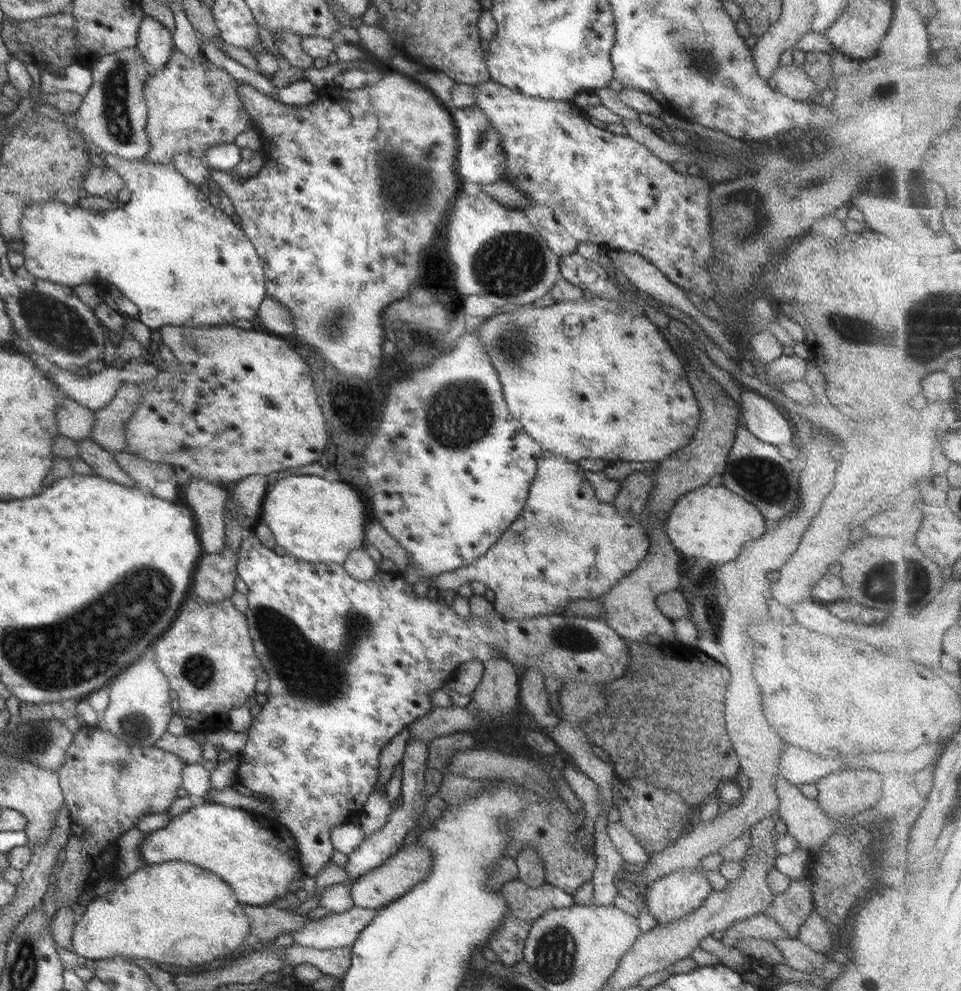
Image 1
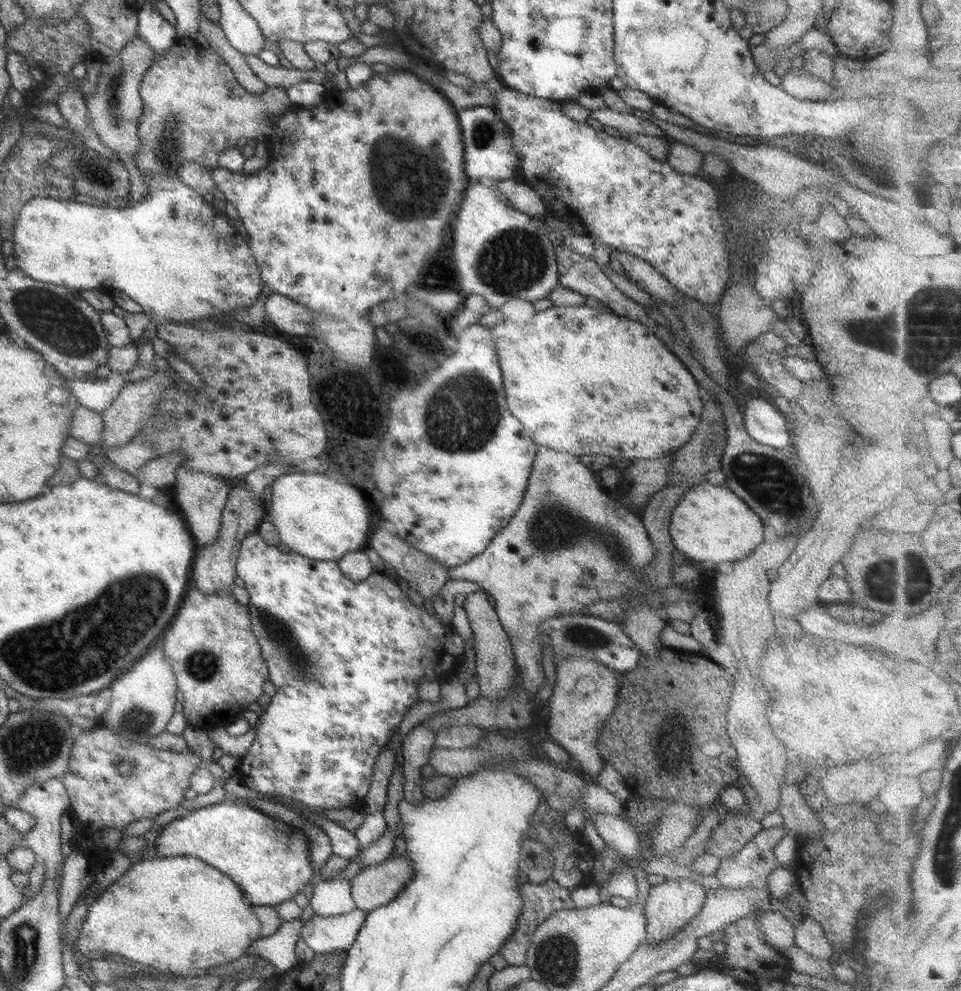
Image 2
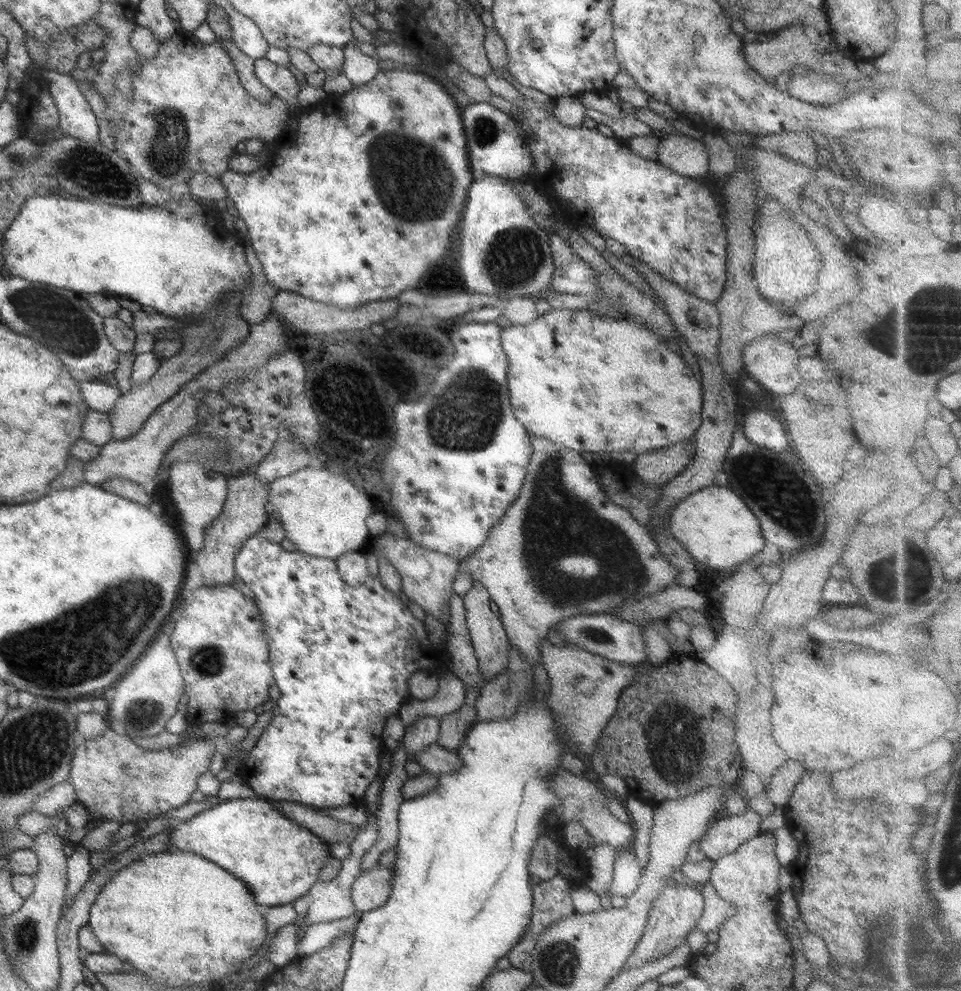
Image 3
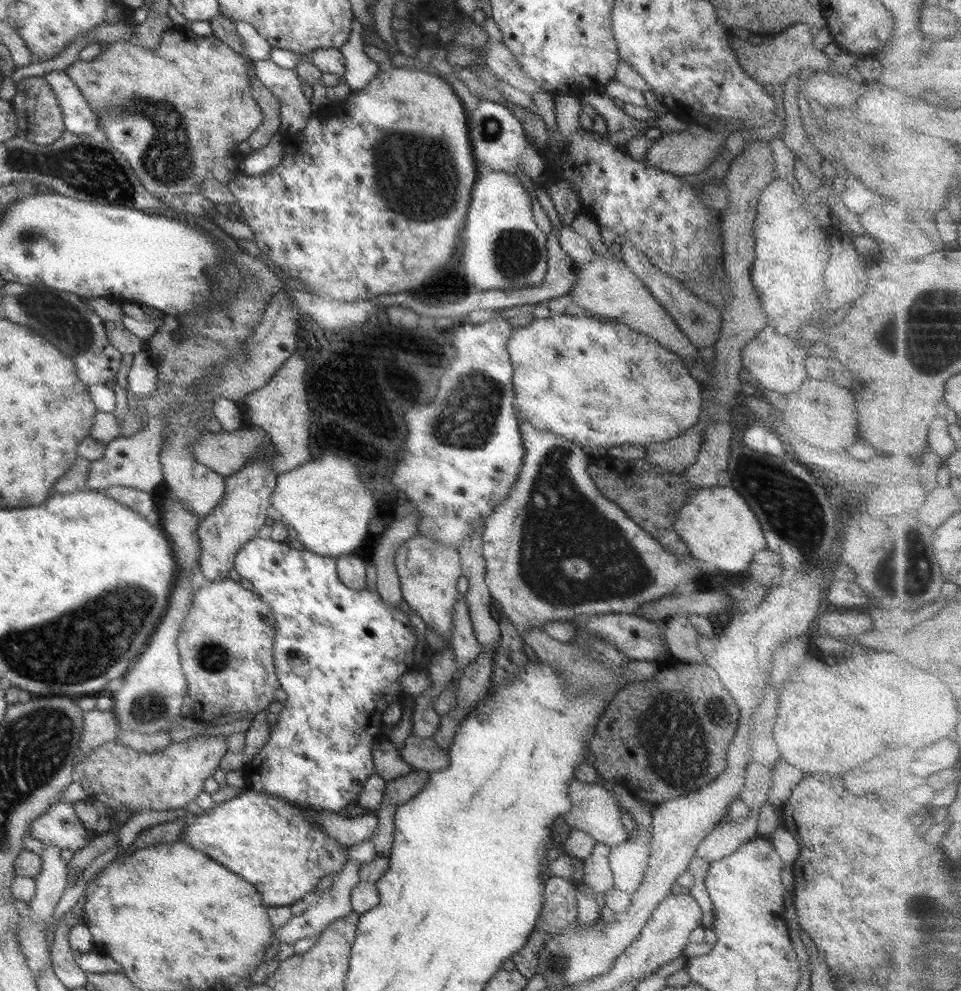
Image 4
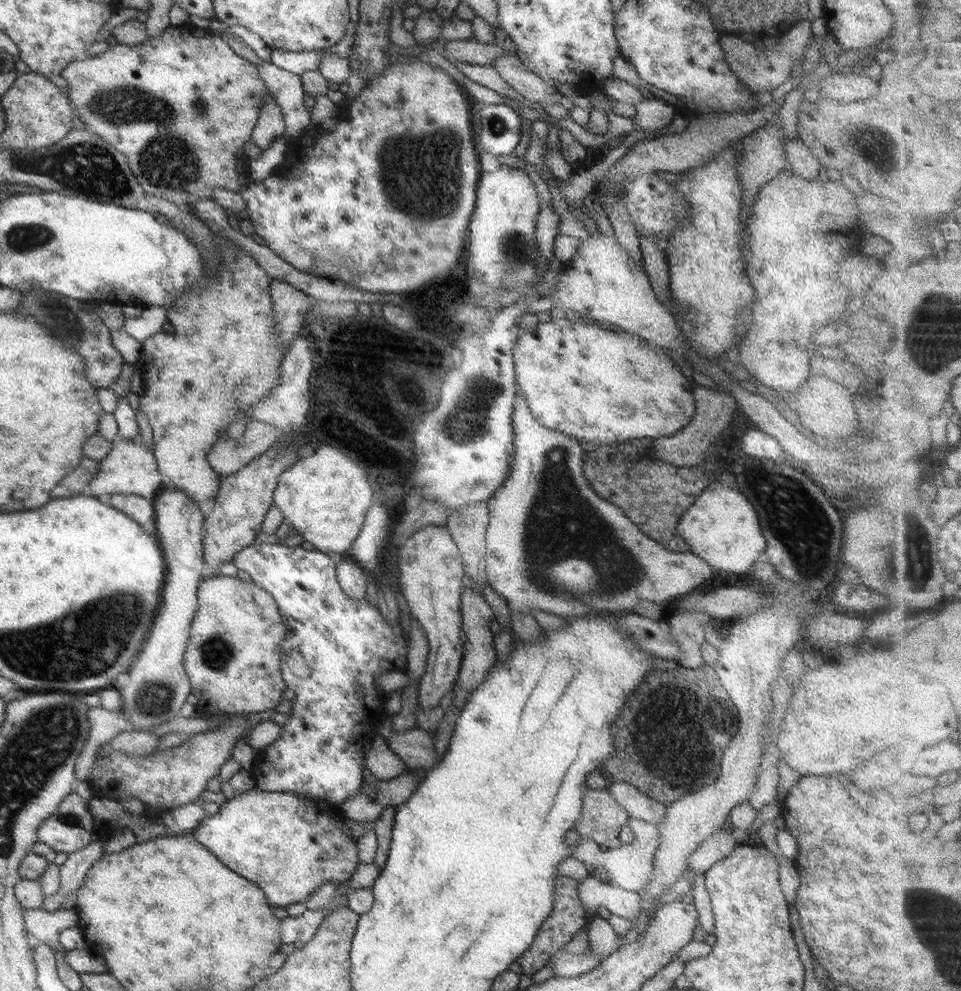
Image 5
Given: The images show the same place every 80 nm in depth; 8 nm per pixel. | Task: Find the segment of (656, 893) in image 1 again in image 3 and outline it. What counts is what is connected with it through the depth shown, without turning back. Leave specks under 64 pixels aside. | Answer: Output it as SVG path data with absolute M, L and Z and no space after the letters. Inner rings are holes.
M685 883L663 888L663 891L652 902L644 931L632 948L631 954L627 955L621 969L641 966L644 962L661 958L677 948L686 938L686 934L697 924L702 908L703 897L697 888L689 887Z

